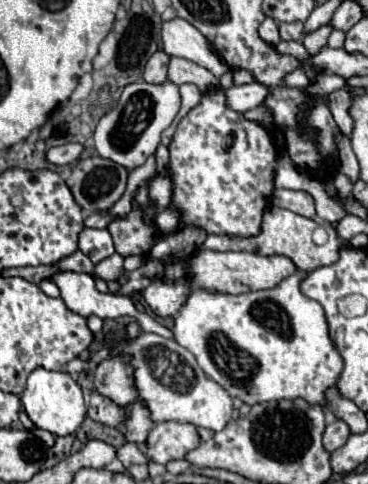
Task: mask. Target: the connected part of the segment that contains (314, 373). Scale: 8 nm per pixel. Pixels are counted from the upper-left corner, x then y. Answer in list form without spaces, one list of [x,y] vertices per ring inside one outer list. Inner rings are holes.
[[[297,272],[281,280],[277,288],[237,296],[195,288],[175,316],[175,340],[193,352],[209,378],[249,406],[283,398],[303,398],[325,406],[325,390],[337,384],[343,360],[329,338],[321,304],[299,290],[303,278],[305,272]],[[231,346],[247,354],[231,354]]]

